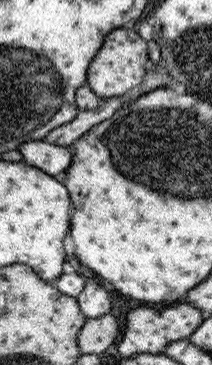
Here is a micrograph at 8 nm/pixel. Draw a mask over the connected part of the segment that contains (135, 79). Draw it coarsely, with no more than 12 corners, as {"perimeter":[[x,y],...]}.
{"perimeter":[[125,26],[103,39],[85,84],[101,100],[142,83],[145,40]]}

